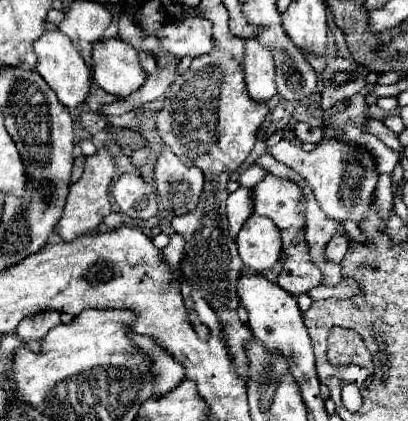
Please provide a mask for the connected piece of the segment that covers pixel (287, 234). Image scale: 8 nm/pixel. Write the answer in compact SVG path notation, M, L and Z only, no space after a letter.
M266 175L266 179L262 179L254 189L252 189L252 197L254 197L254 211L258 215L266 215L268 219L272 219L276 223L276 227L282 233L282 263L278 261L274 265L274 269L266 269L260 275L266 277L268 281L276 281L276 277L282 271L284 265L284 275L286 277L278 277L278 285L288 291L290 295L302 295L308 293L312 287L318 287L322 283L322 271L312 263L306 241L304 241L304 217L298 213L298 185L294 181L276 177L276 175Z

